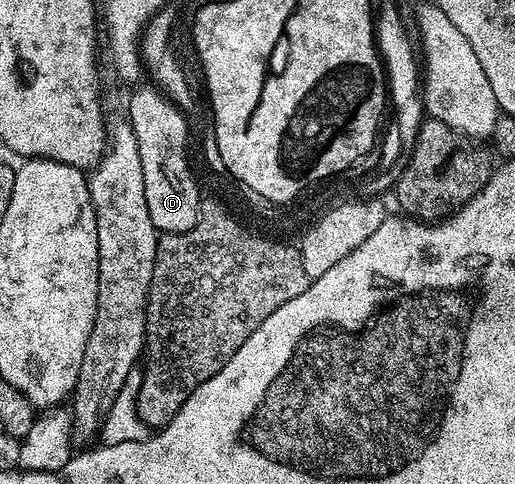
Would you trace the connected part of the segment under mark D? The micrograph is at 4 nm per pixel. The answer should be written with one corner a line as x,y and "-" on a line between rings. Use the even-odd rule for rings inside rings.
152,84
137,85
129,94
132,95
128,98
126,117
134,128
134,136
138,136
138,156
142,158
142,184
146,184
150,220
160,234
190,232
198,220
198,188
186,153
190,146
189,119

